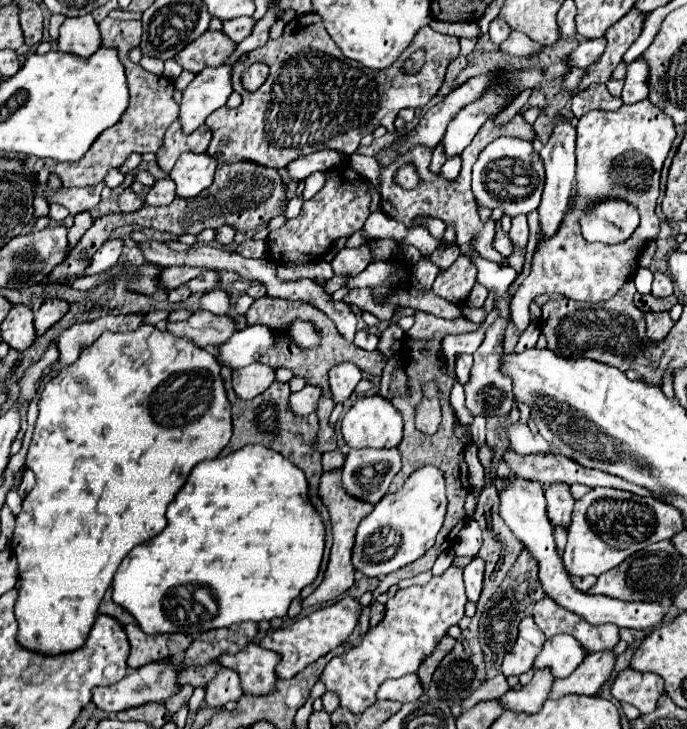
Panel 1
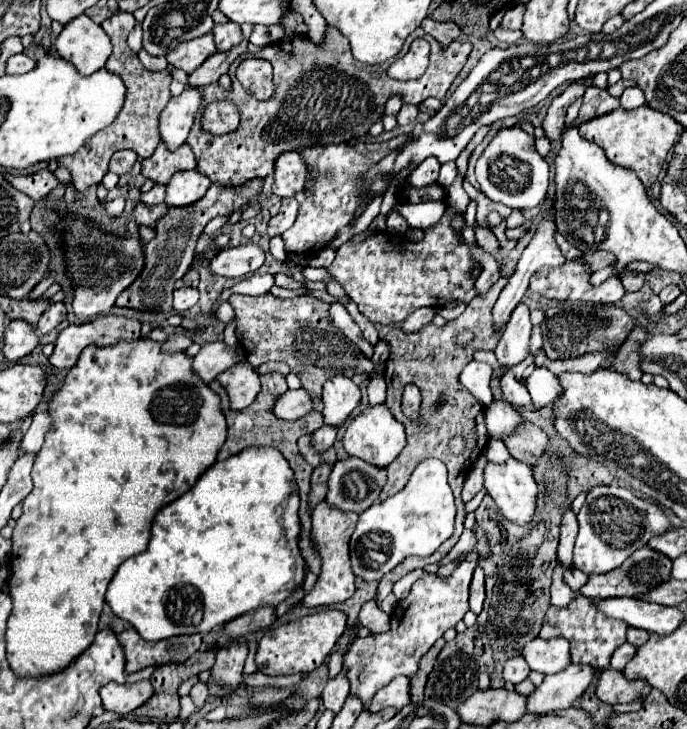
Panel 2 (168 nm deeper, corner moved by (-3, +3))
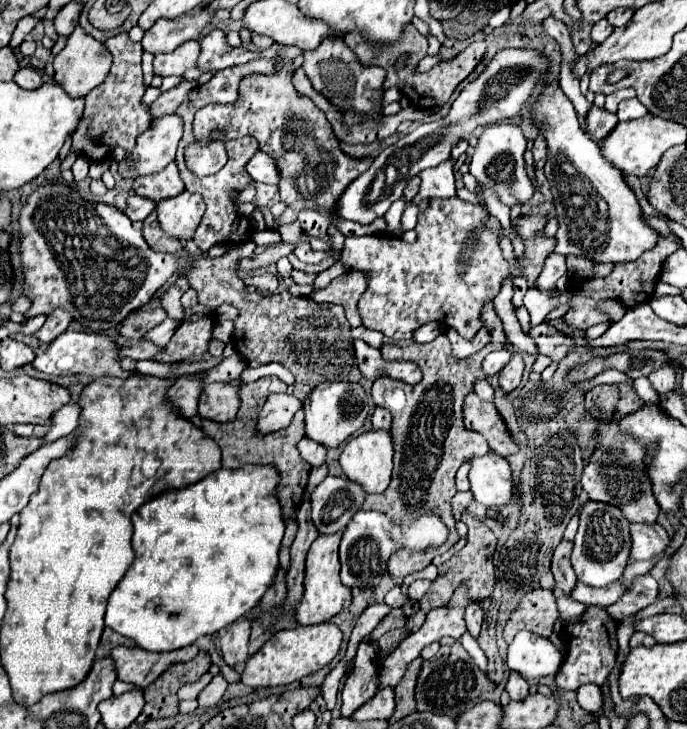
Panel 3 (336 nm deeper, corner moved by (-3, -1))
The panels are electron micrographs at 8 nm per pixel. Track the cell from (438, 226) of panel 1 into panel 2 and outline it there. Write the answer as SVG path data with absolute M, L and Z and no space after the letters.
M422 201L412 205L398 203L394 209L402 213L410 229L428 229L436 225L436 221L440 221L440 217L446 211L446 203L444 201Z

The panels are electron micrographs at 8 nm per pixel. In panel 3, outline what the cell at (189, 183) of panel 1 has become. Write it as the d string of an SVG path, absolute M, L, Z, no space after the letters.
M180 193L178 197L164 199L156 205L158 223L164 229L166 235L188 241L192 239L196 227L200 225L200 219L204 215L204 201L196 193Z

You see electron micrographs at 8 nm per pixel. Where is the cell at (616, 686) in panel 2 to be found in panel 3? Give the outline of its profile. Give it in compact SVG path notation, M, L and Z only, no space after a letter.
M582 685L578 691L576 691L576 701L582 709L586 709L588 713L598 713L602 709L602 691L598 685Z

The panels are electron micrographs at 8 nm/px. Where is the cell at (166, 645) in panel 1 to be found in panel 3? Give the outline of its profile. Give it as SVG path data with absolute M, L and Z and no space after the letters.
M188 645L168 653L150 653L140 647L114 647L110 651L110 659L116 665L116 679L132 683L136 685L136 689L142 691L152 681L156 681L156 677L160 677L160 673L164 673L170 665L190 661L192 657L196 657L196 653L198 645Z

